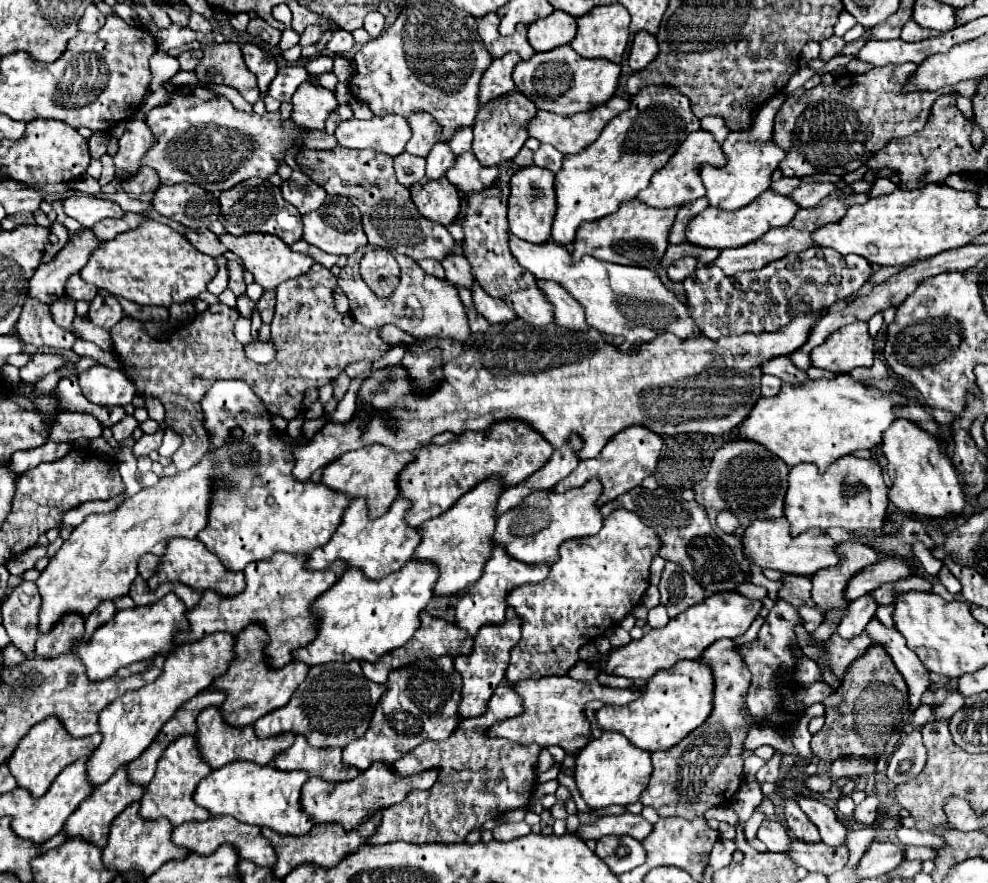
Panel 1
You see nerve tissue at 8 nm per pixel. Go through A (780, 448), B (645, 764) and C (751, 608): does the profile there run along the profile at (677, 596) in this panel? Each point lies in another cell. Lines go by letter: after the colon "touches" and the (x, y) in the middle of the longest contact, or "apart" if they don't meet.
A: apart
B: apart
C: touches (689, 608)

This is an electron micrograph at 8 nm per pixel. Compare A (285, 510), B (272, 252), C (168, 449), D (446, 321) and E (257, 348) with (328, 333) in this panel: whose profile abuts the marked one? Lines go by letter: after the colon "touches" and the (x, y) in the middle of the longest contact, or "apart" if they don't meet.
A: touches (211, 386)
B: touches (296, 276)
C: touches (179, 436)
D: touches (366, 326)
E: touches (261, 363)

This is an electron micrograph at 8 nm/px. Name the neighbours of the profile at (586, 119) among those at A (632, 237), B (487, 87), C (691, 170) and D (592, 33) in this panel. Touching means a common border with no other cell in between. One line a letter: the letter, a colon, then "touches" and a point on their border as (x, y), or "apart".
A: apart
B: apart
C: apart
D: apart

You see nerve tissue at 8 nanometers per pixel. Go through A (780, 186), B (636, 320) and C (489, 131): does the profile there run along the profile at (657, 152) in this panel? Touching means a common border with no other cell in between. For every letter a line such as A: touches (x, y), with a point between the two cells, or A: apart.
A: apart
B: touches (557, 243)
C: apart

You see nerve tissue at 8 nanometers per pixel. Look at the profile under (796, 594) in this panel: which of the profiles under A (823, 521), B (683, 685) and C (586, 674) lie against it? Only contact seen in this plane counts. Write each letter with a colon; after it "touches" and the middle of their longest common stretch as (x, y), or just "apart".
A: apart
B: apart
C: apart

